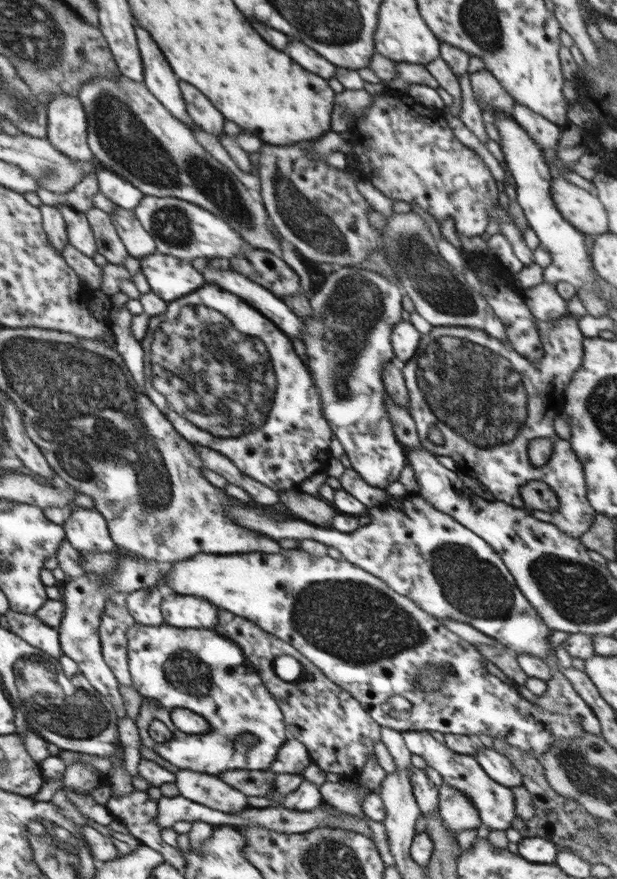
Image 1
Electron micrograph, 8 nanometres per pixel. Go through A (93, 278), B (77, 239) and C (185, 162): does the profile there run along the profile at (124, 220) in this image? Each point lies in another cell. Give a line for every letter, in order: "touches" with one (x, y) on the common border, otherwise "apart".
A: apart
B: apart
C: apart

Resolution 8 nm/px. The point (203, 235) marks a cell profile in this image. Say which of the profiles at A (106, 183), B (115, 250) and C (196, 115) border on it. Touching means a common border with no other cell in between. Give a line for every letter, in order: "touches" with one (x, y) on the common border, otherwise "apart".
A: touches (137, 203)
B: apart
C: apart

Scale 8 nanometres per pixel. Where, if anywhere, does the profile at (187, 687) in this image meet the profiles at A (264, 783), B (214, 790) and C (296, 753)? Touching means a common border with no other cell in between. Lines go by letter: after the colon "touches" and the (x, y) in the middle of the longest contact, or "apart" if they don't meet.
A: touches (243, 768)
B: touches (197, 771)
C: touches (277, 751)

